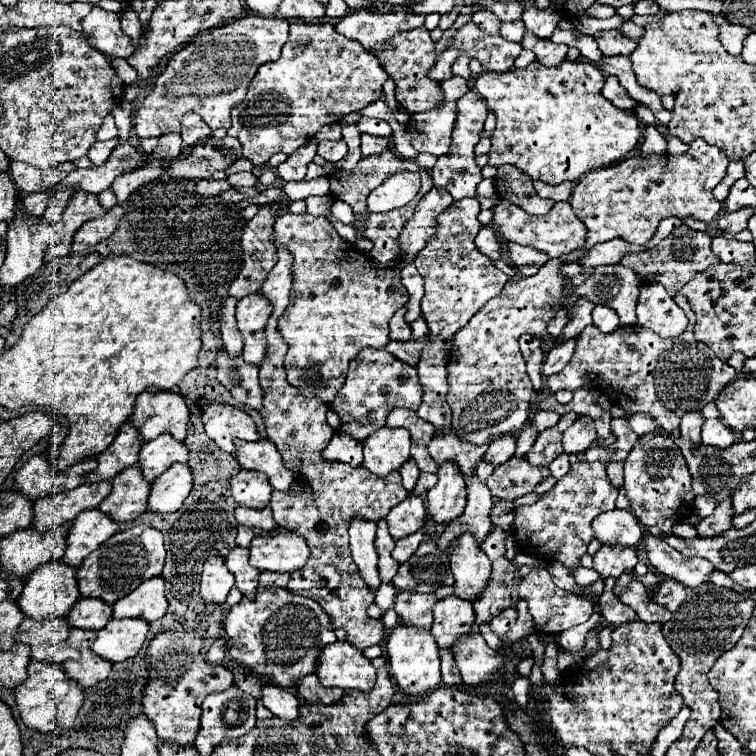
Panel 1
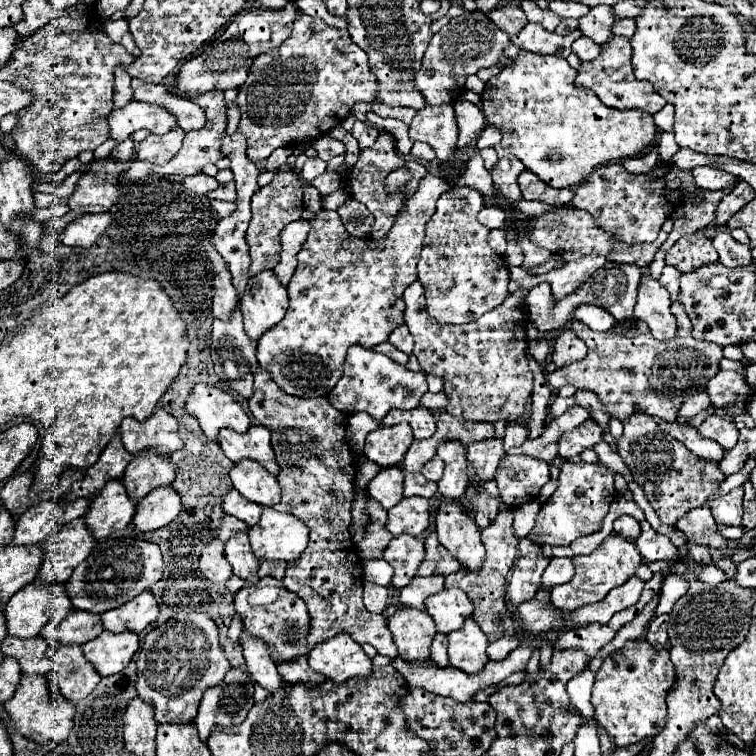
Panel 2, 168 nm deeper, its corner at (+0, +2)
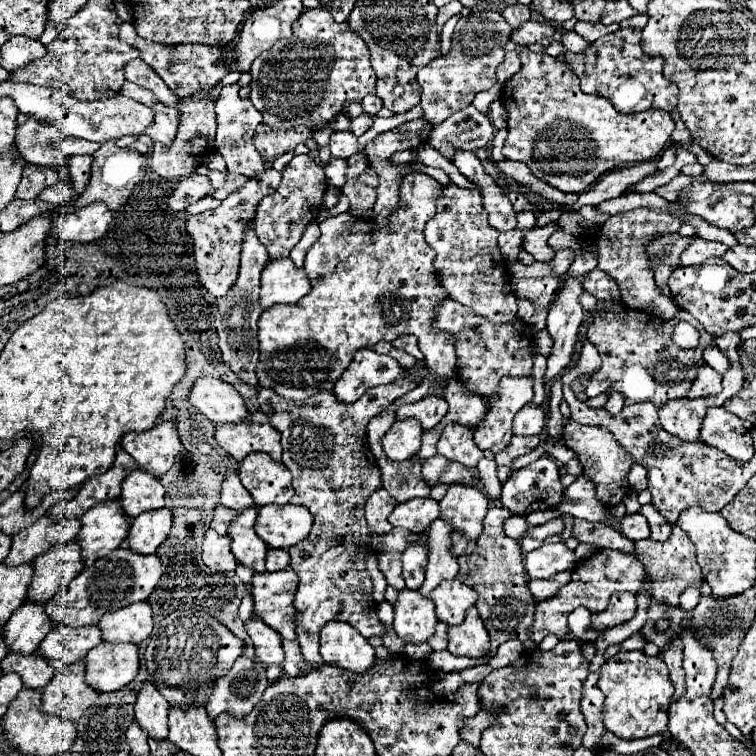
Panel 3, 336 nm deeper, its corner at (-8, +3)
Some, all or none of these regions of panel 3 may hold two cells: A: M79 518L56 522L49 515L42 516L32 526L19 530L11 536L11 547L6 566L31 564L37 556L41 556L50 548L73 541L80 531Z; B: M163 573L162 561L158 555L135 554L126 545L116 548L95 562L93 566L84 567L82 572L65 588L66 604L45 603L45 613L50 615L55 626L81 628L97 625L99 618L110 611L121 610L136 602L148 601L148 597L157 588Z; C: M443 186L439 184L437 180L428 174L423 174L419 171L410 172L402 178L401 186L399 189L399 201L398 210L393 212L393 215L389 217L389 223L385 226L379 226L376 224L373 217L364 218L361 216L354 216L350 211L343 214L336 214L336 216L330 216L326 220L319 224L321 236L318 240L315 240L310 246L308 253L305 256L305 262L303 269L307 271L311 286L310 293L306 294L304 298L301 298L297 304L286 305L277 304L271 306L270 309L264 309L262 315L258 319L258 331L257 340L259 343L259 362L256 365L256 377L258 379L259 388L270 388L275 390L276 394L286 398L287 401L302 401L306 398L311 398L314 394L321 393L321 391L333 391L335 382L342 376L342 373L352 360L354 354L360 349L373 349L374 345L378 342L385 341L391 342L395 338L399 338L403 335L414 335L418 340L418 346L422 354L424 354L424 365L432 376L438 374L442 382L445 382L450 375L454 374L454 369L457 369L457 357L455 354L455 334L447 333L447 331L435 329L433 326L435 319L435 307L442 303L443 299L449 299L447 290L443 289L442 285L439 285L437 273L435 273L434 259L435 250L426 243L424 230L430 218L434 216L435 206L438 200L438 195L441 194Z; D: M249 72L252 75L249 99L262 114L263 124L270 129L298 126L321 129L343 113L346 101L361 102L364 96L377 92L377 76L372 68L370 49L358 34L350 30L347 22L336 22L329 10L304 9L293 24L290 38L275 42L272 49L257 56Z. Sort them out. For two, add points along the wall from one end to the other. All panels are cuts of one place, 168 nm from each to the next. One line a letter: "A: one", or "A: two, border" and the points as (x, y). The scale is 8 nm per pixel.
A: one
B: one
C: one
D: one

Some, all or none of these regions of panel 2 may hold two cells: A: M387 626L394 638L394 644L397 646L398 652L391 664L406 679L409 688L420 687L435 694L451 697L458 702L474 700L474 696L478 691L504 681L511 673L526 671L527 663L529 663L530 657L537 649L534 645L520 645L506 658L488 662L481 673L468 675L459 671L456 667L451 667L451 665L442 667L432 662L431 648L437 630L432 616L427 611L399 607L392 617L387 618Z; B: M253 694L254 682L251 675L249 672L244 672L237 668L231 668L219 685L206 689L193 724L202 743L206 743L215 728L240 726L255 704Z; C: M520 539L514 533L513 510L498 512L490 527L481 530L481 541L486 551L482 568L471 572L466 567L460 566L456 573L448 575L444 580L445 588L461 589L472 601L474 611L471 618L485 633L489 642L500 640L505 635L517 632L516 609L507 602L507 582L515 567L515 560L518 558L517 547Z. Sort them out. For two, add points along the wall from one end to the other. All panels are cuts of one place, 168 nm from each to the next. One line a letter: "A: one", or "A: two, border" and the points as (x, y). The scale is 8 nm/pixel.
A: two, border (397, 656), (409, 662), (431, 662)
B: one
C: one

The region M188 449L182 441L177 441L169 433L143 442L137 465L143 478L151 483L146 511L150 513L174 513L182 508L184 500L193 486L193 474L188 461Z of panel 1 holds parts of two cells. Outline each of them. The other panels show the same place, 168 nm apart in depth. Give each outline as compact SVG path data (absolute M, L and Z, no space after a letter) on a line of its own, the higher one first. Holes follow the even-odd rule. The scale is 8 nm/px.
M169 433L143 442L137 465L143 478L152 483L174 463L187 463L188 449L182 441L177 441Z
M174 463L151 483L146 511L174 513L182 508L193 486L193 474L187 463Z

